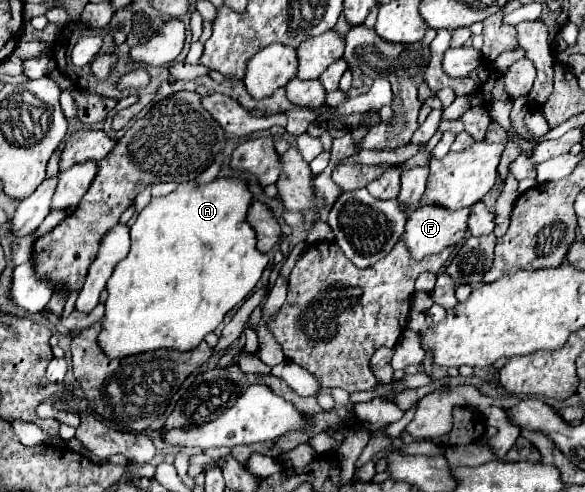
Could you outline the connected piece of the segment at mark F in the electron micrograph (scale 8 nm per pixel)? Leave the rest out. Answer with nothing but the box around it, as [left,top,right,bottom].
[404,203,470,259]

